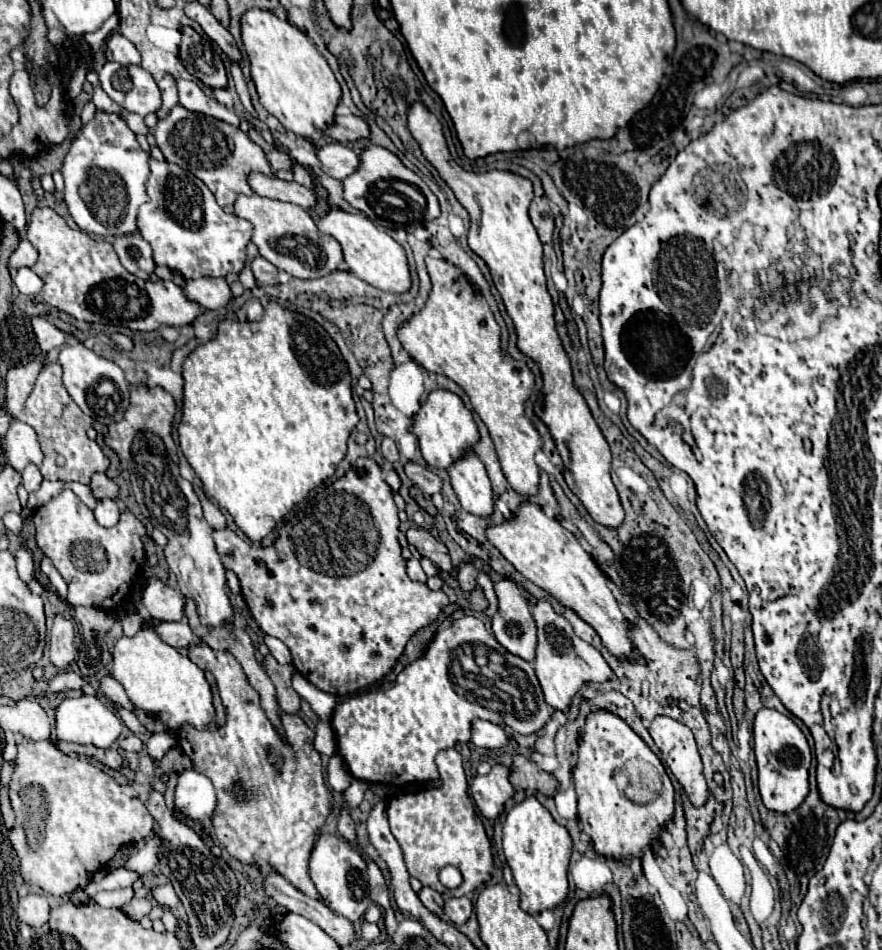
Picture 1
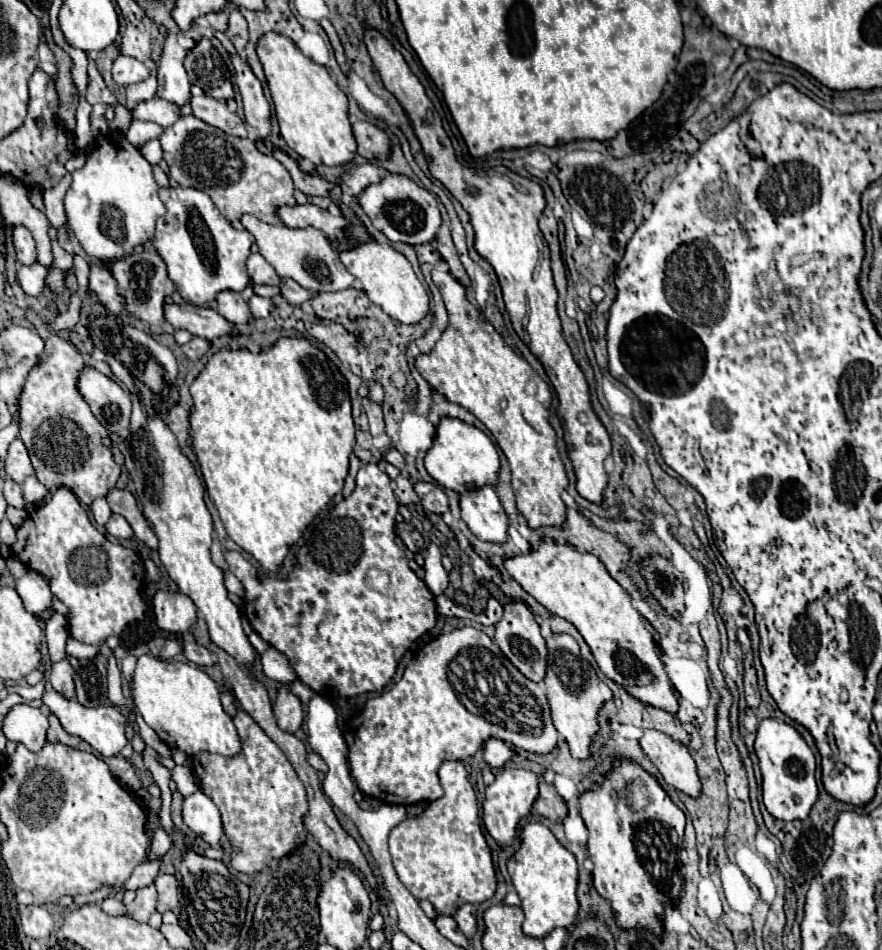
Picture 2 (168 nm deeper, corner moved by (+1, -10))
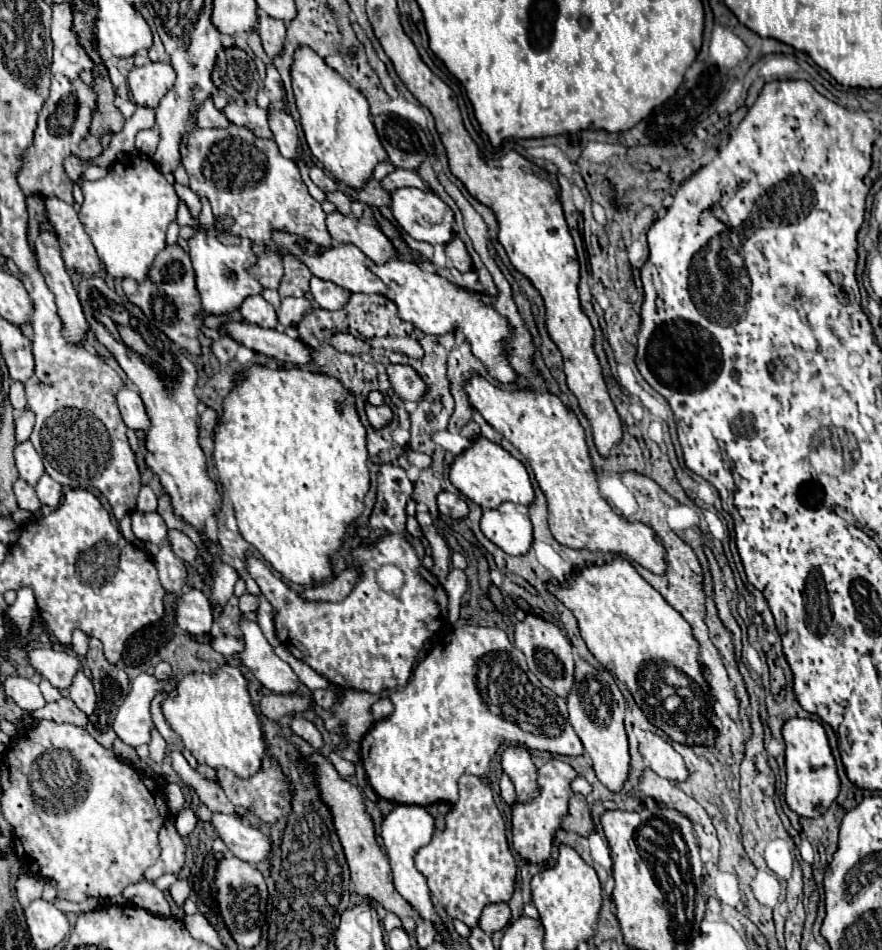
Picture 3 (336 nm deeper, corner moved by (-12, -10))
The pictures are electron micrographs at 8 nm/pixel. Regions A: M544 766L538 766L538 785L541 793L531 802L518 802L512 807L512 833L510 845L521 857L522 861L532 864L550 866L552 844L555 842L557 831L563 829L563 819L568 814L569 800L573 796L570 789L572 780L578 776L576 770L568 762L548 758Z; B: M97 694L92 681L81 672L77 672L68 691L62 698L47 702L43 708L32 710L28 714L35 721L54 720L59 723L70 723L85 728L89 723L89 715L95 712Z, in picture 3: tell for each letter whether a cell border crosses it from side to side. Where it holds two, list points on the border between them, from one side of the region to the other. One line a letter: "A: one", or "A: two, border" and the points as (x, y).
A: one
B: two, border (66, 693), (77, 705), (88, 715)

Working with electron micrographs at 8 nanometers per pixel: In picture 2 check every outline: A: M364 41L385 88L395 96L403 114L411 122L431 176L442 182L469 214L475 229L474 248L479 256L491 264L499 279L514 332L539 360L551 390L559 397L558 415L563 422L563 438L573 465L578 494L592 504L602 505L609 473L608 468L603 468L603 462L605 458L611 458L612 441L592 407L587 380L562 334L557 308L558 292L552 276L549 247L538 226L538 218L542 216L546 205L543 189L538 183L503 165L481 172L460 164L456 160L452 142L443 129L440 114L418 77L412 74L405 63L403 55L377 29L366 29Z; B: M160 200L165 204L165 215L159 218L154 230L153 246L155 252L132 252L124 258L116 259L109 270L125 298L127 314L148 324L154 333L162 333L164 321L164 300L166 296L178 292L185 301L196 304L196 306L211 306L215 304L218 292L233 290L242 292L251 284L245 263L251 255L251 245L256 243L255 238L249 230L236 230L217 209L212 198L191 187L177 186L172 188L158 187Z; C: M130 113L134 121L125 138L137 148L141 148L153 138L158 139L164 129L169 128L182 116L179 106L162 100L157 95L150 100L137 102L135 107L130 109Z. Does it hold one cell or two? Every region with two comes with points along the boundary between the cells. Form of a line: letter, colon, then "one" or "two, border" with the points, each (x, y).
A: one
B: two, border (155, 250), (164, 262), (166, 274), (176, 290)
C: two, border (134, 120), (154, 121), (163, 129)

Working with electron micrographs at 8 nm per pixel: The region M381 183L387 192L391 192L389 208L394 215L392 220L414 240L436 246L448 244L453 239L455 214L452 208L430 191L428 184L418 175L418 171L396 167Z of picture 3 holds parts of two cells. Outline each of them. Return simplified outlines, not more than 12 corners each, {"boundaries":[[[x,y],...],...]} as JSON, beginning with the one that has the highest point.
{"boundaries":[[[396,167],[381,183],[387,192],[404,187],[430,191],[418,171]],[[432,191],[391,192],[393,219],[432,246],[454,237],[455,214]]]}

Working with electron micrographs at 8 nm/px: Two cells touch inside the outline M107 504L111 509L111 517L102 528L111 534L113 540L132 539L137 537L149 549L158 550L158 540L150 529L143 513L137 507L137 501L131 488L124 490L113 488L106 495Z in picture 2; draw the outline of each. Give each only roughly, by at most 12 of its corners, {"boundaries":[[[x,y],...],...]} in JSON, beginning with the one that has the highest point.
{"boundaries":[[[113,488],[106,500],[111,513],[123,516],[138,540],[158,550],[131,488]],[[111,514],[102,528],[113,540],[132,539],[133,529],[120,514]]]}

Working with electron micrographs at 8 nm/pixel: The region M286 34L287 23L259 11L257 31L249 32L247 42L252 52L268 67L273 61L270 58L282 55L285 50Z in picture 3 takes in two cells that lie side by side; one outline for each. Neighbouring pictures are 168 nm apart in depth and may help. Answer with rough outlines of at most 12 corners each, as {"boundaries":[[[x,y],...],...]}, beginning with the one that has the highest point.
{"boundaries":[[[259,11],[257,32],[269,58],[285,50],[287,23]],[[249,32],[247,39],[252,52],[266,67],[273,60],[266,55],[259,33]]]}

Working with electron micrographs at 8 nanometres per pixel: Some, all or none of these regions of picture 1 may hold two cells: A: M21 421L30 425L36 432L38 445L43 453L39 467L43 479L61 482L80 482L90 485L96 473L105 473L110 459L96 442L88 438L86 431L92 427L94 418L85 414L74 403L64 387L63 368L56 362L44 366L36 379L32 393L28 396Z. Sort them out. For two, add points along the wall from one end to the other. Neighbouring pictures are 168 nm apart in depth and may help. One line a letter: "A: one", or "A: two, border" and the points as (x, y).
A: one

